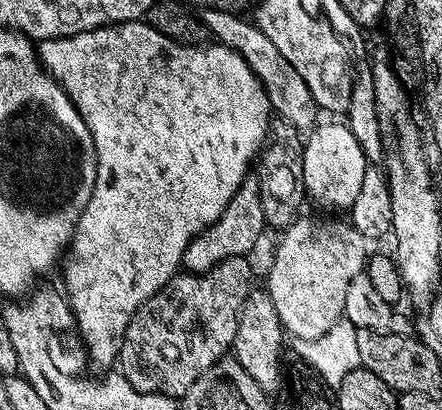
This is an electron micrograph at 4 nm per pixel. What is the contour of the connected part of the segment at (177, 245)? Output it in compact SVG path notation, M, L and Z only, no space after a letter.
M131 22L129 24L108 24L105 28L94 28L90 32L81 32L75 36L61 36L58 40L43 40L37 45L36 52L40 57L41 63L44 65L45 71L49 73L51 77L60 85L63 93L68 97L69 103L75 105L78 112L83 119L86 120L87 126L90 127L90 133L94 136L94 150L98 157L98 169L96 170L96 182L94 183L94 189L92 190L92 196L86 206L86 211L83 212L82 217L78 219L78 226L74 229L74 239L72 241L72 249L74 248L74 260L70 260L66 264L66 292L65 295L70 301L70 308L74 311L74 322L76 325L77 335L80 337L87 353L88 360L91 365L94 364L101 370L106 370L111 367L110 364L119 359L120 349L122 346L122 336L126 333L126 327L128 322L134 316L134 311L141 306L149 296L155 296L160 289L169 282L173 276L179 275L182 268L182 255L184 250L190 244L190 241L194 239L198 233L207 228L212 222L216 222L220 218L220 214L228 206L228 202L236 194L238 187L242 185L242 181L246 179L248 175L248 169L246 167L251 164L252 161L259 155L260 149L263 147L264 139L266 136L266 129L268 126L268 119L266 120L266 112L268 113L268 101L266 93L262 90L262 85L257 83L254 78L253 72L246 64L246 59L243 56L239 56L237 52L232 51L230 48L224 48L221 46L213 46L214 48L206 48L201 52L198 46L191 46L182 43L180 40L173 40L168 38L164 34L160 34L157 30L150 25L149 22Z

